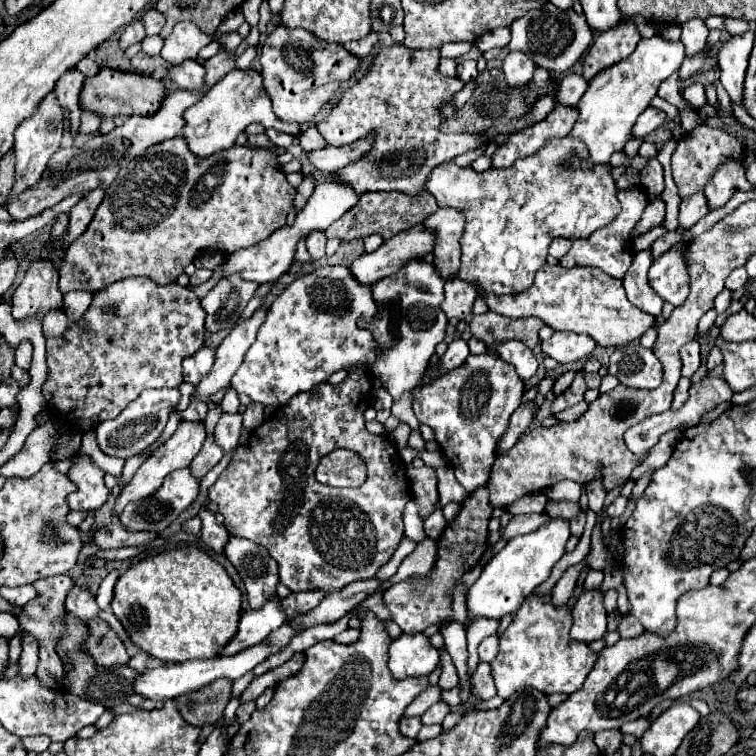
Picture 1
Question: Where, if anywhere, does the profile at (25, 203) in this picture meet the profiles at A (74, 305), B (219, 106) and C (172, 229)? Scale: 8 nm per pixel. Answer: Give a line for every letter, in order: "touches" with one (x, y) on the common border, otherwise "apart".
A: apart
B: touches (201, 98)
C: touches (140, 155)

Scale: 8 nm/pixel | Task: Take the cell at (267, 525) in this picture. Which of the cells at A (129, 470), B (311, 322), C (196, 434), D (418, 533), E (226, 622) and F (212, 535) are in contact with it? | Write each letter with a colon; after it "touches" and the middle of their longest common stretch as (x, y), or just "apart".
A: apart
B: touches (301, 392)
C: apart
D: touches (403, 516)
E: apart
F: touches (227, 530)

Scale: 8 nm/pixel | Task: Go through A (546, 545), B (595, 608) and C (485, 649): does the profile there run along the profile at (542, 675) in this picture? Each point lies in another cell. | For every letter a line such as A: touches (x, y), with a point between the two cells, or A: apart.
A: touches (521, 604)
B: touches (569, 631)
C: touches (498, 650)

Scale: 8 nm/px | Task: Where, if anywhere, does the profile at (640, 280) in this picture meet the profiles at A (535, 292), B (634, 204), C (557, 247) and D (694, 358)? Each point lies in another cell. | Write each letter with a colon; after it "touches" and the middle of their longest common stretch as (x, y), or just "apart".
A: touches (634, 304)
B: touches (628, 267)
C: apart
D: apart

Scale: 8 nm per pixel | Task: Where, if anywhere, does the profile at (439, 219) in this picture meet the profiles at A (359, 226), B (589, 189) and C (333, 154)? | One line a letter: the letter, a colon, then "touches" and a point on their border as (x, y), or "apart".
A: touches (430, 214)
B: touches (462, 233)
C: apart

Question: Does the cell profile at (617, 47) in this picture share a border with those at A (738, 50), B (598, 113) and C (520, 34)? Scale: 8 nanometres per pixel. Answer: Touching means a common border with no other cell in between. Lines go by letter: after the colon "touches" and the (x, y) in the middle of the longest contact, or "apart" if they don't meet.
A: apart
B: touches (616, 62)
C: touches (588, 49)

